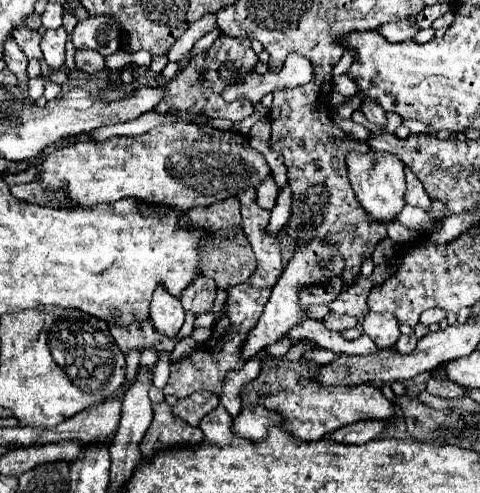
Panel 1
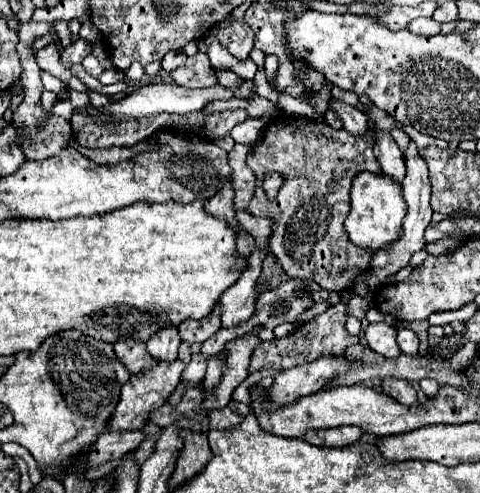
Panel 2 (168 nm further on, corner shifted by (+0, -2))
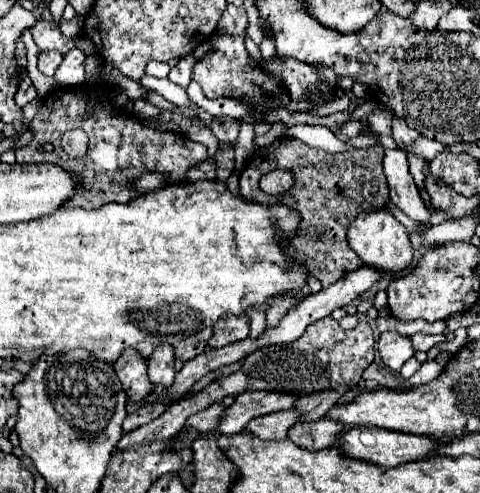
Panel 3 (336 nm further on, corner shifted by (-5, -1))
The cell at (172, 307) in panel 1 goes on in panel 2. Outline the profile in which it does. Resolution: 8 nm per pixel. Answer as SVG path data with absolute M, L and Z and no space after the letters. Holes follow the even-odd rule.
M165 325L159 329L149 341L147 341L147 351L163 361L175 361L177 359L177 349L179 349L181 337L175 325Z

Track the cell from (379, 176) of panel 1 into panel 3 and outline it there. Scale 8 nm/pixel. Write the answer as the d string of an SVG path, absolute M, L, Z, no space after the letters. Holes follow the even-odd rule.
M388 210L358 214L358 218L348 228L348 242L350 242L350 248L360 256L364 264L376 270L382 270L386 274L396 274L412 266L410 234Z

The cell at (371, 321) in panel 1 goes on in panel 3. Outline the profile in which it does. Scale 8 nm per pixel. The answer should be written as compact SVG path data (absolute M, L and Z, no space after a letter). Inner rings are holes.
M384 332L378 340L378 352L382 362L394 372L400 372L404 362L414 356L410 338L400 336L398 332Z

